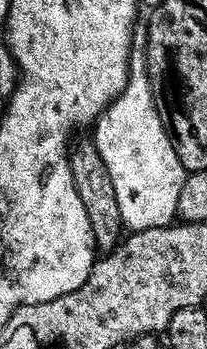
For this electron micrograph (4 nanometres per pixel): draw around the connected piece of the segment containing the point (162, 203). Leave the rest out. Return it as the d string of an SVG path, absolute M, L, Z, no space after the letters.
M137 30L133 33L133 55L129 58L129 81L124 90L119 93L109 103L108 108L97 117L95 121L95 129L97 128L97 134L93 136L94 143L99 150L99 154L103 158L103 162L107 166L107 170L111 174L111 182L115 182L115 196L119 198L119 210L121 211L121 219L127 225L130 224L130 229L142 232L148 228L168 228L170 224L174 223L178 219L179 213L177 207L179 206L179 194L183 190L183 182L186 178L185 167L181 165L181 159L177 153L177 145L171 135L170 129L167 127L166 117L157 109L157 100L153 97L153 92L155 93L155 84L151 79L149 74L149 57L147 55L146 49L149 46L148 35L144 31Z

